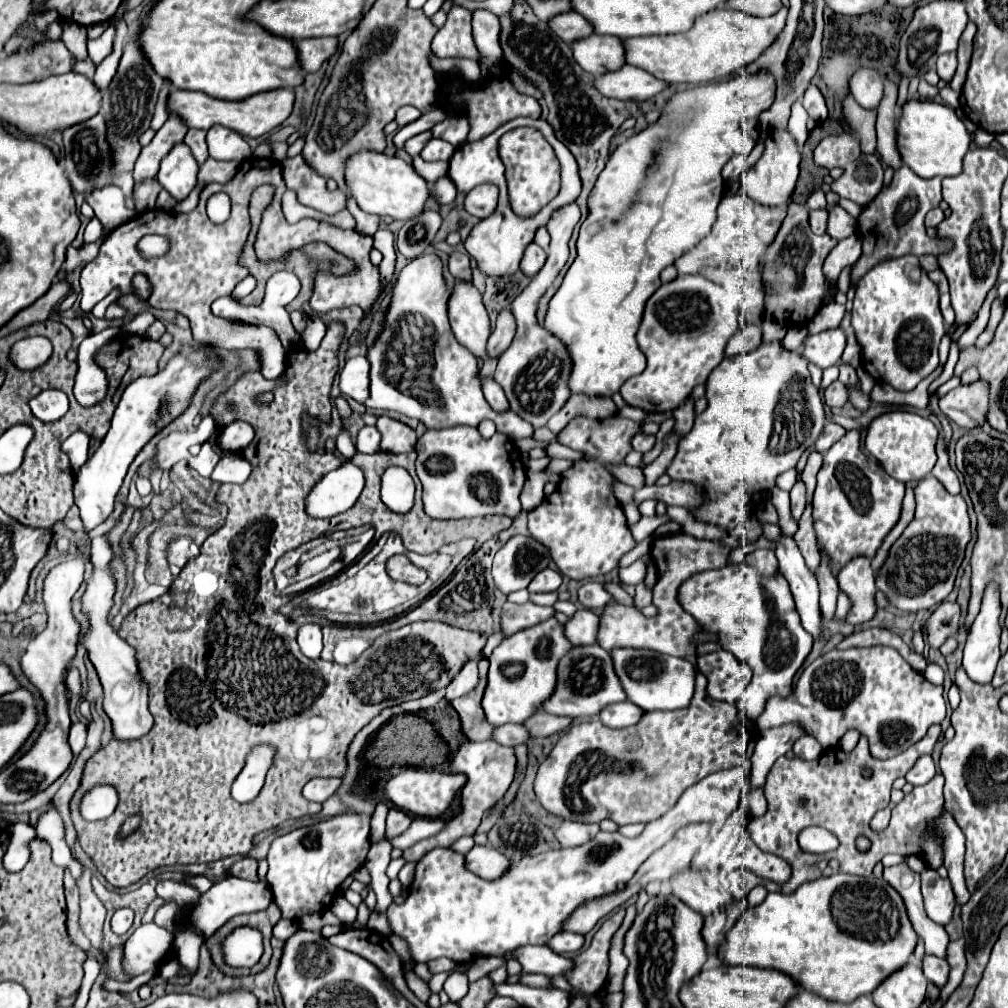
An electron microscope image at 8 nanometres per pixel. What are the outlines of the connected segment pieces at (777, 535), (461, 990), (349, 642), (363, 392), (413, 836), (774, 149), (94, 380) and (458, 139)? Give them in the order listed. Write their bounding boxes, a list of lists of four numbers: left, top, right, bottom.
[[763,524,823,640],[443,972,469,1002],[333,638,369,664],[339,356,369,404],[389,816,445,850],[743,128,801,206],[73,328,119,406],[431,116,469,146]]

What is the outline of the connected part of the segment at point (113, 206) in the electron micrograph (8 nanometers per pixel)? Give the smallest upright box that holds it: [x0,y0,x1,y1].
[85,186,135,232]

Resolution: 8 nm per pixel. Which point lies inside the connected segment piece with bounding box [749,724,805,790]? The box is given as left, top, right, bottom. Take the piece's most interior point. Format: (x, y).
(775, 742)

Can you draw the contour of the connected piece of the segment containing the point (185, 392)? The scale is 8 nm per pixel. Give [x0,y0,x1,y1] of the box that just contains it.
[73,350,211,532]

